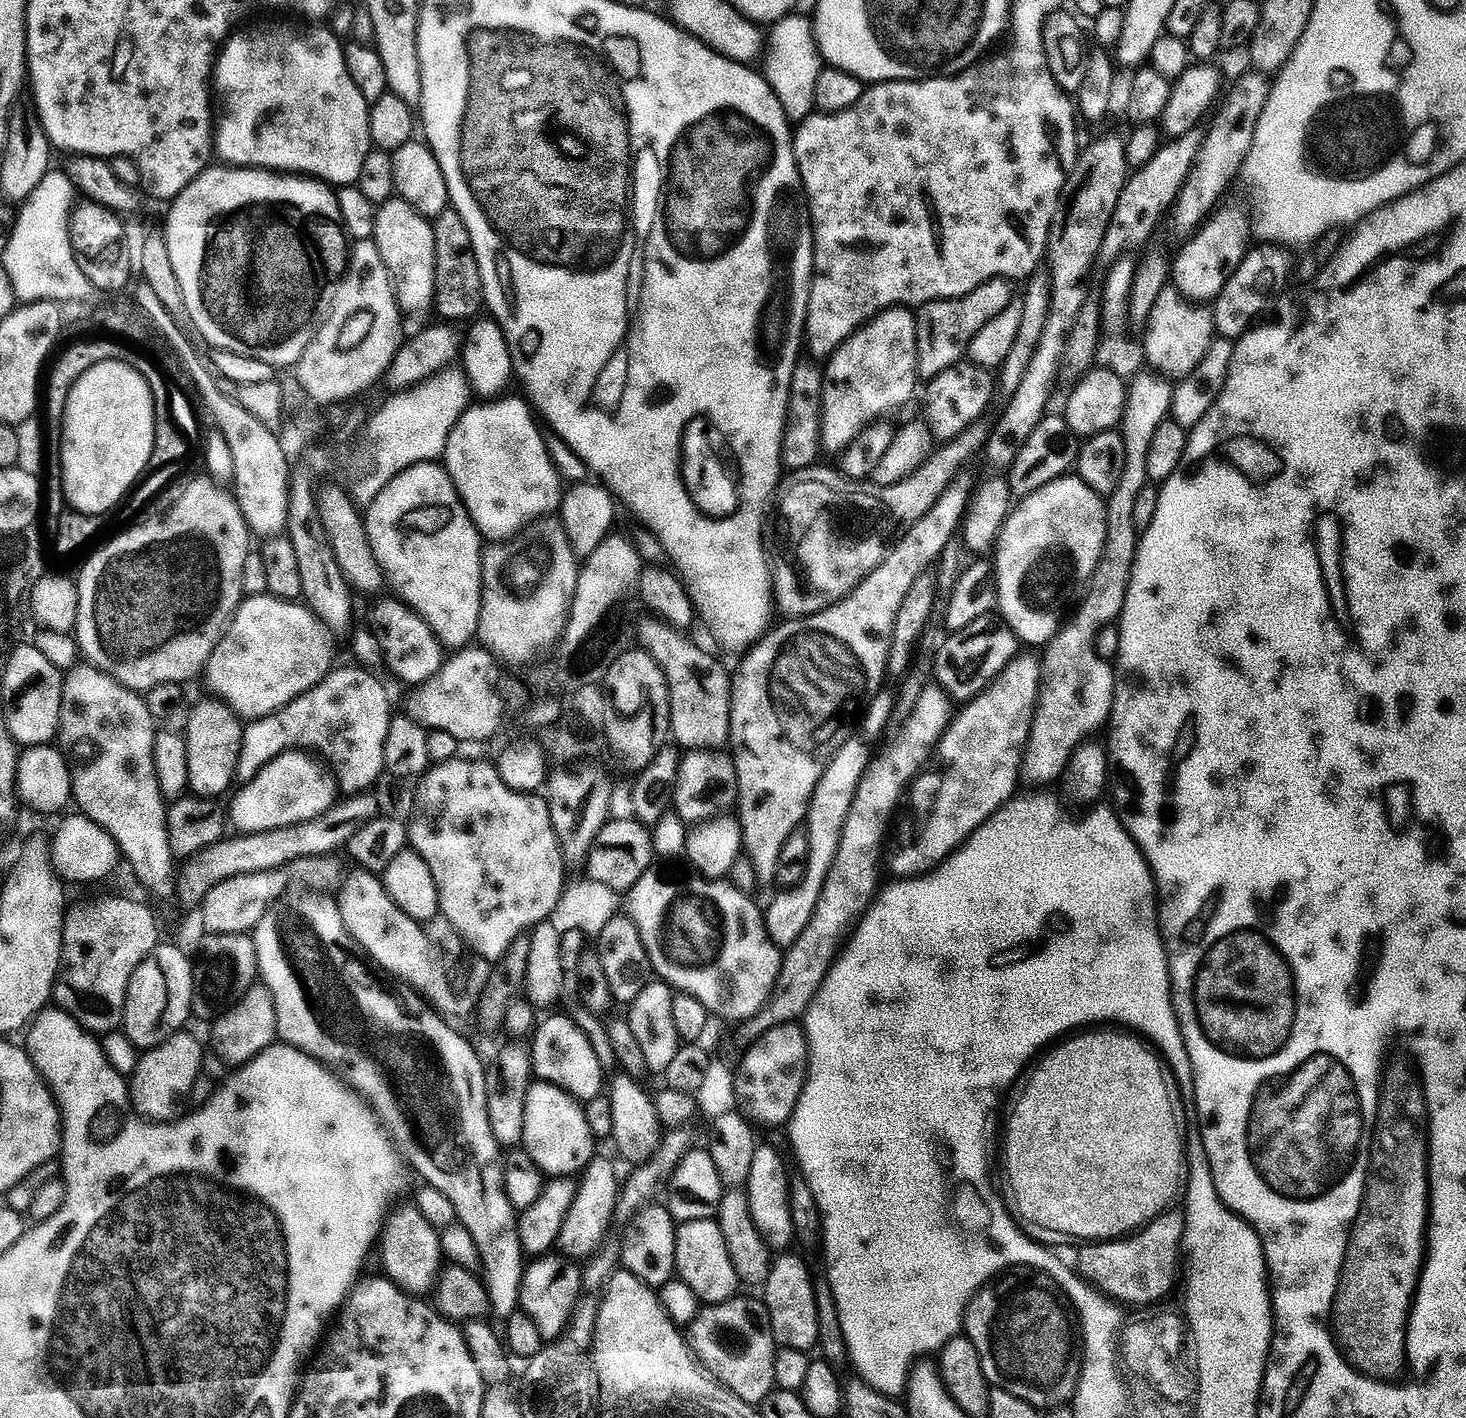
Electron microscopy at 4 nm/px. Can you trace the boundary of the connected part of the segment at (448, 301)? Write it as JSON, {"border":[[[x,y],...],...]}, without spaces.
{"border":[[[451,206],[434,221],[432,229],[436,251],[435,311],[441,312],[448,320],[471,321],[481,315],[485,303],[482,274],[478,270],[478,258],[474,254],[470,230],[466,230],[466,222],[462,222],[462,214],[458,214]]]}

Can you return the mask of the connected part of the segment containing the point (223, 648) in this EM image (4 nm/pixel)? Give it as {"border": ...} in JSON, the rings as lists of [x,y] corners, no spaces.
{"border":[[[267,594],[248,596],[244,601],[237,607],[230,627],[208,660],[206,677],[208,676],[209,690],[216,695],[213,697],[227,704],[241,721],[251,722],[260,720],[263,716],[272,716],[298,697],[305,696],[330,675],[334,663],[332,664],[332,652],[328,649],[329,635],[303,603],[277,600]]]}

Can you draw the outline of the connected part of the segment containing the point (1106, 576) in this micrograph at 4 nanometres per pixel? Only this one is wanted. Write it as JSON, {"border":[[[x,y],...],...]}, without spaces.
{"border":[[[1141,374],[1131,381],[1128,389],[1128,405],[1124,411],[1122,421],[1122,435],[1126,446],[1126,462],[1122,470],[1122,478],[1118,482],[1118,490],[1107,497],[1108,529],[1106,530],[1106,546],[1100,559],[1100,564],[1093,574],[1088,597],[1084,605],[1076,612],[1072,621],[1065,623],[1056,636],[1043,649],[1042,655],[1042,683],[1040,699],[1036,706],[1036,715],[1032,717],[1032,733],[1028,736],[1028,745],[1022,753],[1022,776],[1032,784],[1052,784],[1063,777],[1072,761],[1076,749],[1085,743],[1100,727],[1107,725],[1112,719],[1112,704],[1116,701],[1116,685],[1118,676],[1112,673],[1112,668],[1096,653],[1096,635],[1108,623],[1119,621],[1120,613],[1124,610],[1128,583],[1132,580],[1132,567],[1136,561],[1136,545],[1138,543],[1138,528],[1136,532],[1136,503],[1144,492],[1144,487],[1150,484],[1147,474],[1147,454],[1150,444],[1154,441],[1154,434],[1160,424],[1169,419],[1172,410],[1172,394],[1174,388],[1167,379],[1158,374]]]}

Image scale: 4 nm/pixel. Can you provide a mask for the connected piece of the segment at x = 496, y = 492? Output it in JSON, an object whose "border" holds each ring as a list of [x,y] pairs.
{"border":[[[527,399],[500,400],[497,404],[469,407],[448,435],[448,445],[442,457],[448,477],[454,482],[456,493],[481,533],[495,542],[508,542],[523,533],[533,522],[548,518],[562,503],[562,487],[558,468],[548,455],[545,435],[536,426],[537,417]]]}

